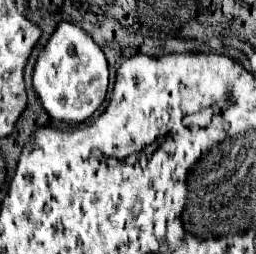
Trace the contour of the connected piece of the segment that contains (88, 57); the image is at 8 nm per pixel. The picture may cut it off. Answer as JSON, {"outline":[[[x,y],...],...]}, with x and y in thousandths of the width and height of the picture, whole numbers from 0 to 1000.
{"outline":[[[254,83],[230,91],[207,146],[152,209],[129,280],[129,343],[176,437],[207,469],[238,469],[262,484],[316,484],[348,469],[410,398],[418,319],[426,319],[426,272],[395,185],[316,106]]]}

